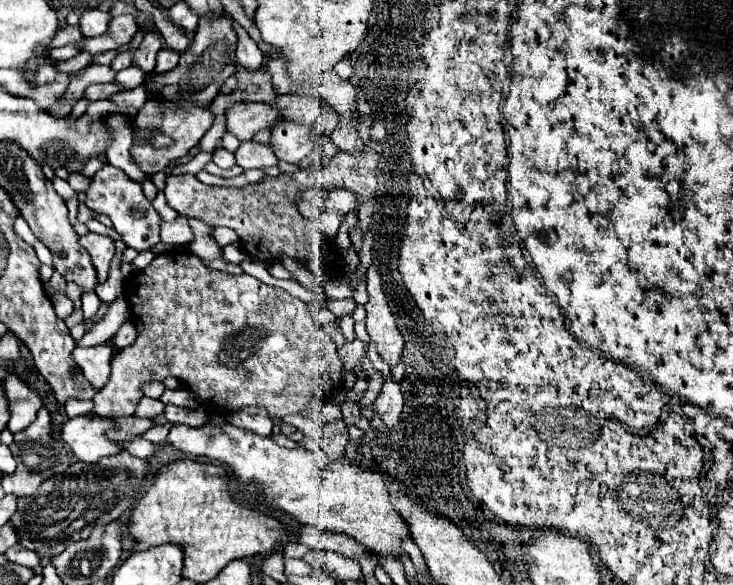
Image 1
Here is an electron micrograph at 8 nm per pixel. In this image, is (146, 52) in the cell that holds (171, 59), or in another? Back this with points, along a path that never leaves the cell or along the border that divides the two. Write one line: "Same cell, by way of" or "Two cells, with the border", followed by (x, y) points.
Two cells, with the border (153, 73), (156, 65), (156, 56), (159, 54), (160, 48), (163, 48), (164, 44)

